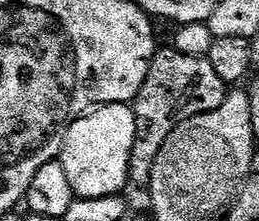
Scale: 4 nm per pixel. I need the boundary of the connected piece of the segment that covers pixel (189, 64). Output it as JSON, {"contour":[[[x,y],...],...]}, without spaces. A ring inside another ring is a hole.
{"contour":[[[174,48],[160,49],[133,103],[135,139],[133,152],[129,156],[130,185],[150,187],[153,160],[157,160],[157,152],[161,152],[165,140],[169,140],[169,132],[185,124],[185,120],[193,120],[193,116],[221,108],[228,93],[229,87],[223,83],[221,76],[217,76],[217,71],[213,69],[213,64],[209,64],[206,56],[182,54]]]}

